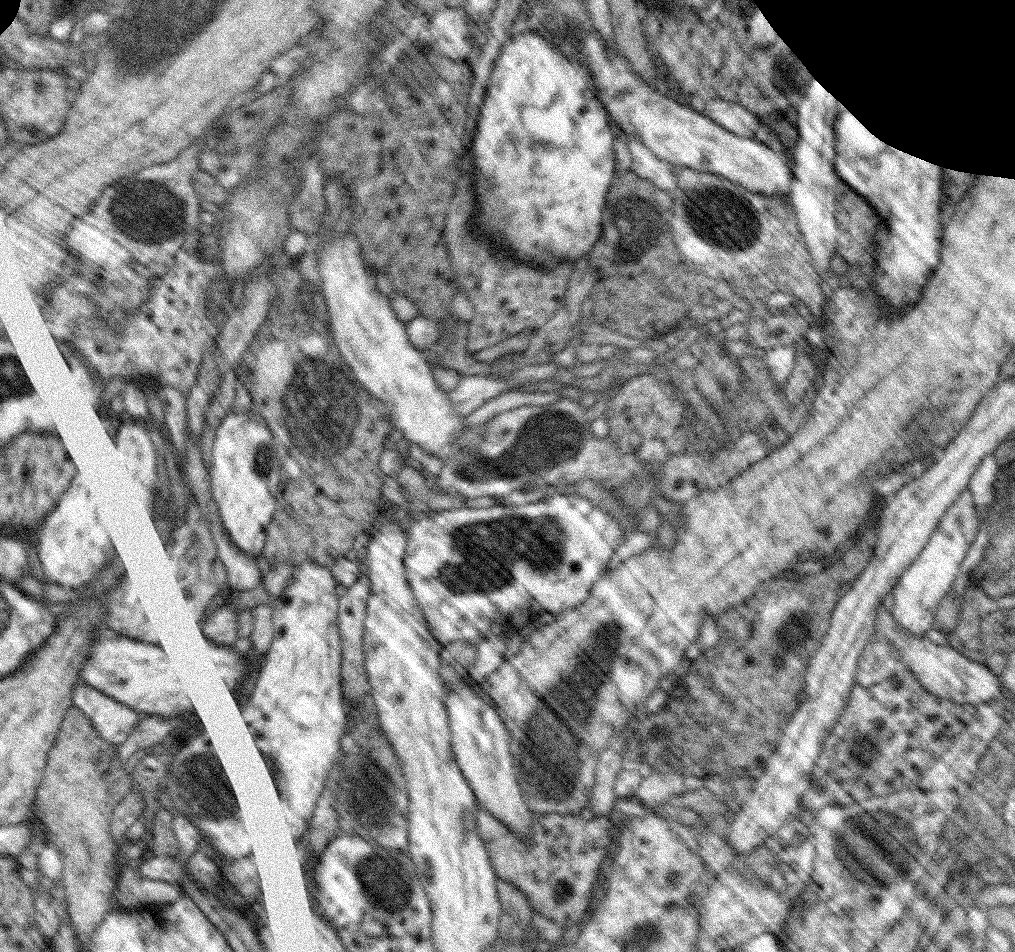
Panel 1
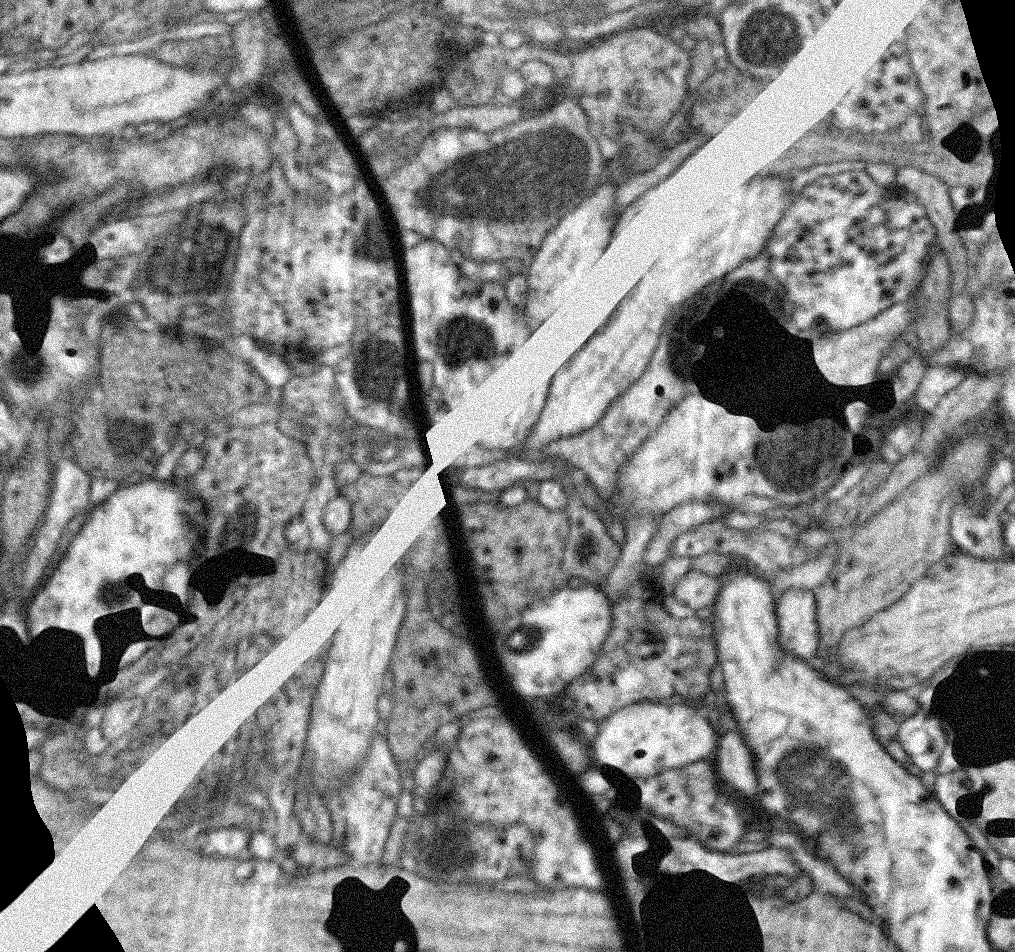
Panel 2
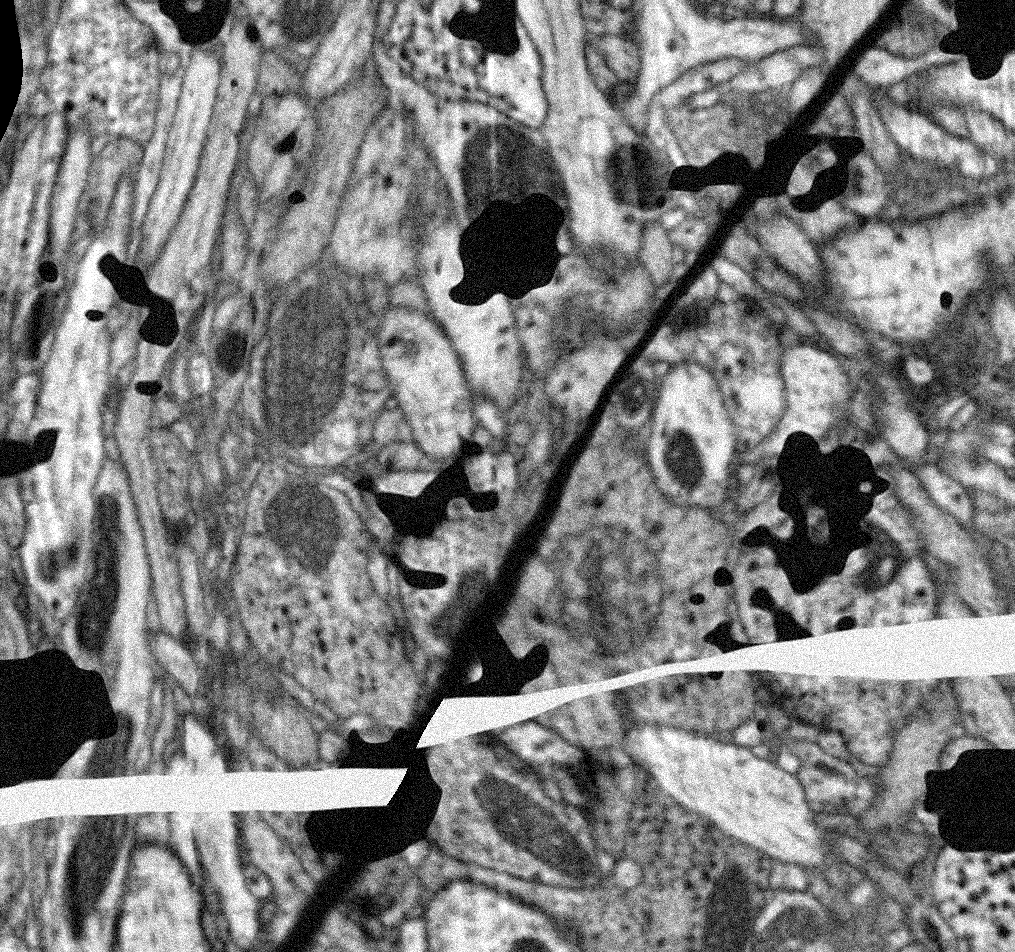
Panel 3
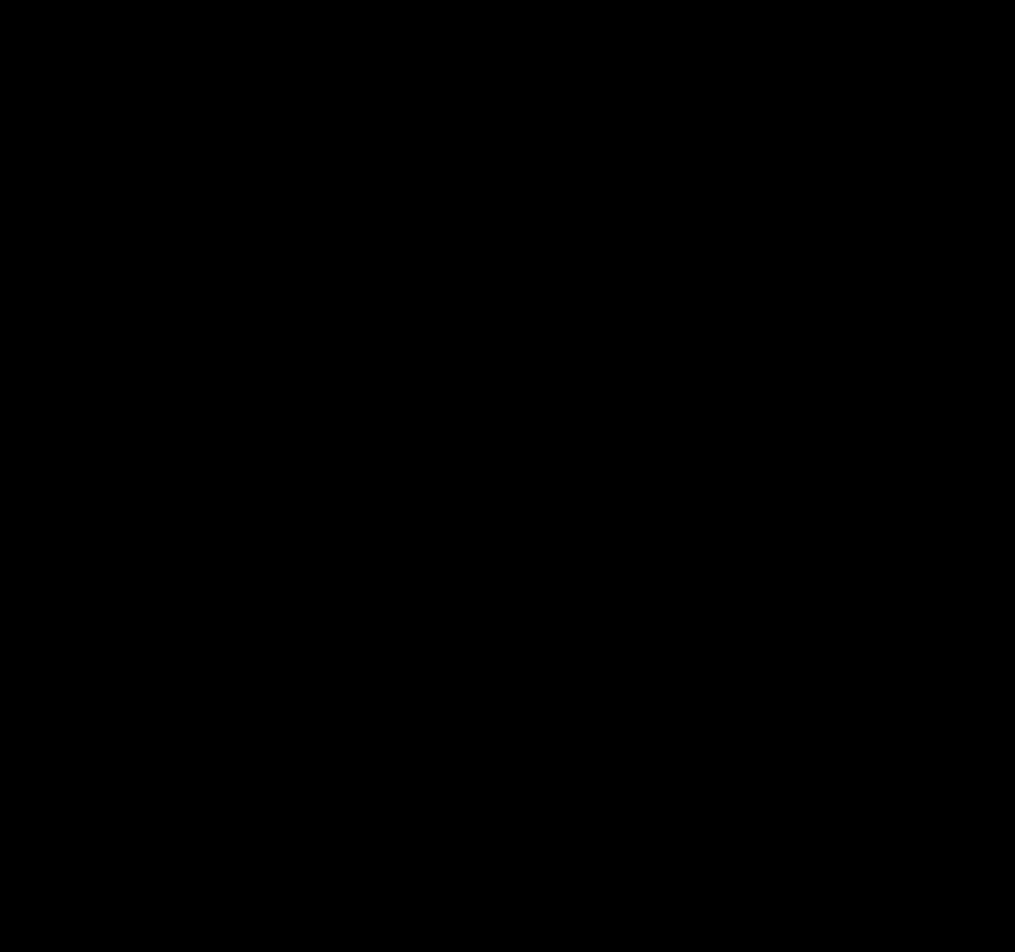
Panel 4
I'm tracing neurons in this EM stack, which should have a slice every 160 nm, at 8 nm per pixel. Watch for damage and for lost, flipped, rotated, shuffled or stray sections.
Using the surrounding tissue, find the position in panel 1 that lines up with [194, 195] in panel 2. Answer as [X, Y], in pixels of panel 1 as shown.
[778, 441]

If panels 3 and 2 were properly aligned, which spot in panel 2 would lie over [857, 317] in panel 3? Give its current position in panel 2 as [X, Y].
[757, 726]

